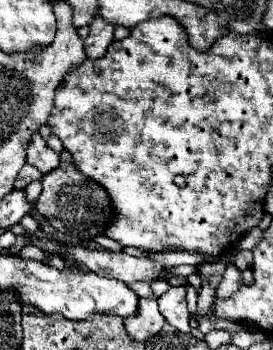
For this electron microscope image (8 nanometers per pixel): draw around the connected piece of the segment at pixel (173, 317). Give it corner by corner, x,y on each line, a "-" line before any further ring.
169,287
169,291
157,299
159,301
159,311
165,317
165,321
181,333
191,331
185,295
187,295
185,287

